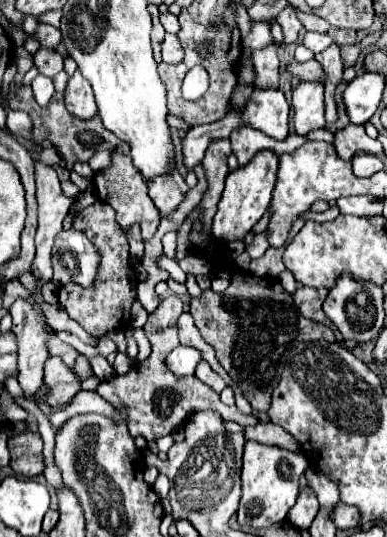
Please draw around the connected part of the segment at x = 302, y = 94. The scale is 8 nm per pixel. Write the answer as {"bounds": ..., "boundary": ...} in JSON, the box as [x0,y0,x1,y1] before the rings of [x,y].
{"bounds":[293,81,325,135],"boundary":[[[303,81],[293,91],[293,127],[305,135],[325,127],[325,85],[321,81]]]}

